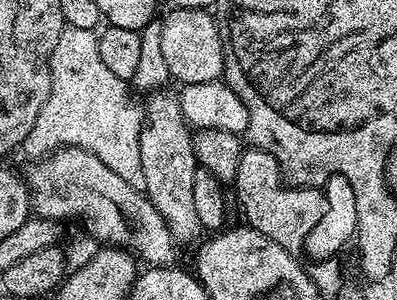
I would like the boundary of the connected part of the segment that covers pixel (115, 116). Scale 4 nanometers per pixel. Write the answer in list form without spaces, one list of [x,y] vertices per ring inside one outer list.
[[[68,26],[59,34],[59,42],[55,42],[55,50],[49,59],[51,94],[43,110],[39,110],[39,118],[31,134],[27,134],[23,148],[24,151],[29,151],[30,157],[33,158],[56,152],[59,148],[82,148],[95,154],[99,162],[103,162],[103,166],[111,166],[111,170],[115,170],[115,174],[119,174],[123,182],[135,186],[137,192],[144,192],[145,183],[139,158],[143,108],[140,103],[137,105],[131,97],[125,96],[126,81],[115,78],[103,58],[99,58],[97,38],[98,33],[94,30],[79,30]]]

